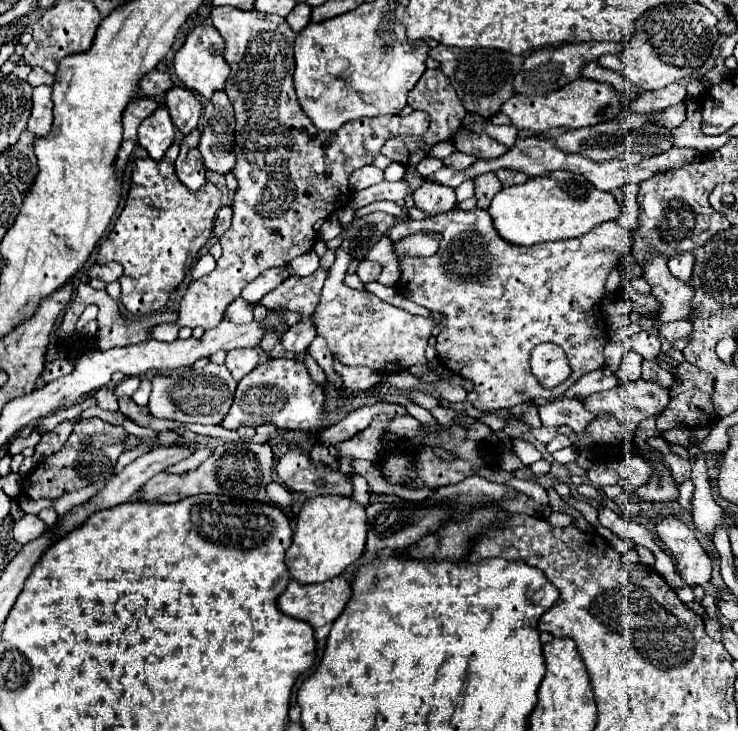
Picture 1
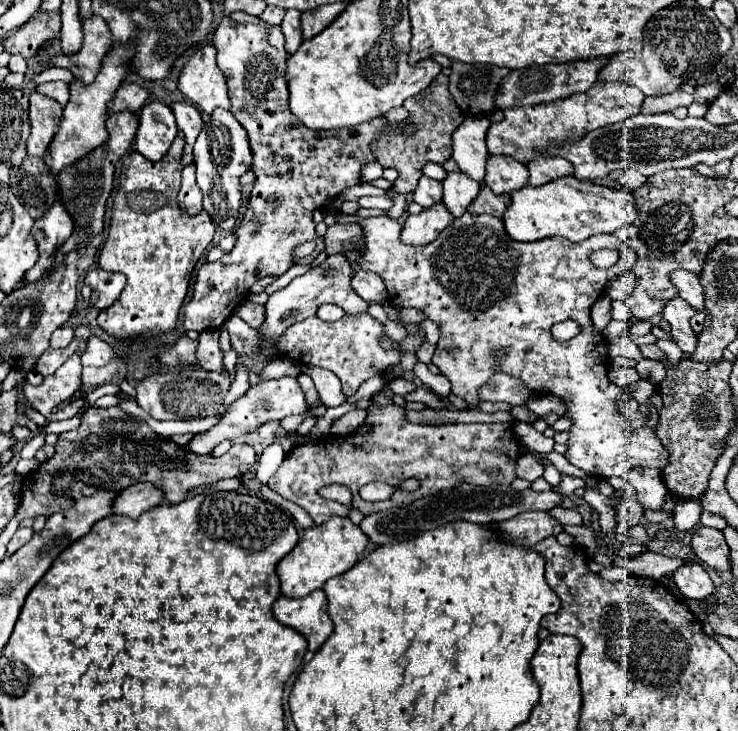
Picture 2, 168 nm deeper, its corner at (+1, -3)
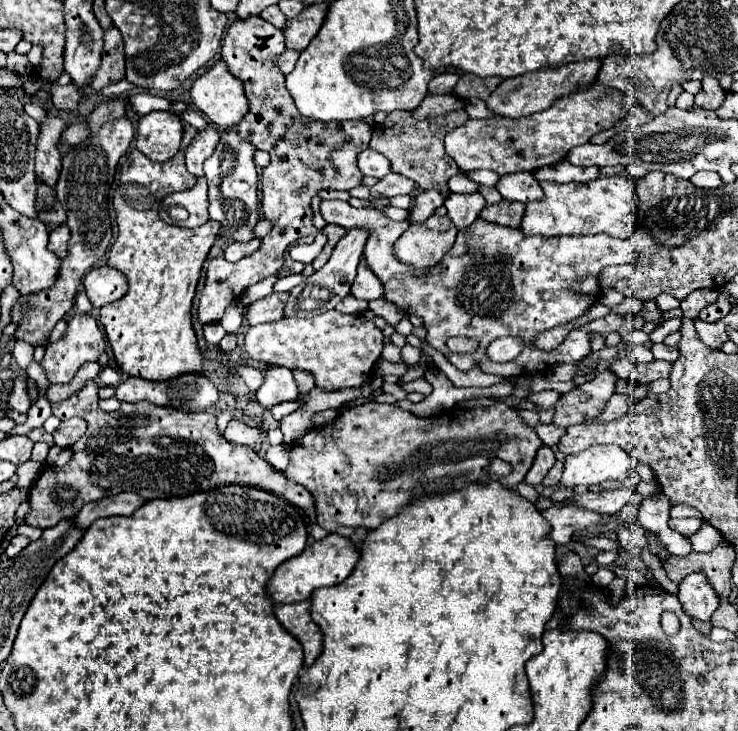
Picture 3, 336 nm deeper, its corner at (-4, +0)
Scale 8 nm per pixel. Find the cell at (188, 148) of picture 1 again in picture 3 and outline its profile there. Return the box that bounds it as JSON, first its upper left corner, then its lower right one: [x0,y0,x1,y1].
[159,177,208,227]

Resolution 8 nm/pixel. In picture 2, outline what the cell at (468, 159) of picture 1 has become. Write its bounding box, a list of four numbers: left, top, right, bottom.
[443,174,481,218]

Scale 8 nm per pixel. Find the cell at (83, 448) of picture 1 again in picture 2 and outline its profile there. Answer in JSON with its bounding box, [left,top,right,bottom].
[17,406,255,518]

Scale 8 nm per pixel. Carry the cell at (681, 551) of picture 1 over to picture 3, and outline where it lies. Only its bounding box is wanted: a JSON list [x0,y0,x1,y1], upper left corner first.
[678,573,720,621]

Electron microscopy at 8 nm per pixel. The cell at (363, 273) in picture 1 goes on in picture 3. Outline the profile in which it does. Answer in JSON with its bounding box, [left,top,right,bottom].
[352,265,384,301]

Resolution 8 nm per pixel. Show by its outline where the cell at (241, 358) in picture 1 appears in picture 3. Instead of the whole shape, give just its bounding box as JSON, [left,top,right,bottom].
[244,311,384,391]

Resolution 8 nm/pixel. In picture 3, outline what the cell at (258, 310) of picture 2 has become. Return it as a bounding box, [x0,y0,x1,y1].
[246,293,288,325]

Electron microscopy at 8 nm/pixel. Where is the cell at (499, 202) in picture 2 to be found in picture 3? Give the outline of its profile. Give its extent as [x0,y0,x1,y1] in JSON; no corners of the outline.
[480,199,524,227]

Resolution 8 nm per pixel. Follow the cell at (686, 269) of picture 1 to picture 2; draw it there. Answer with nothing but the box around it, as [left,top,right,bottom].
[671,270,705,310]

